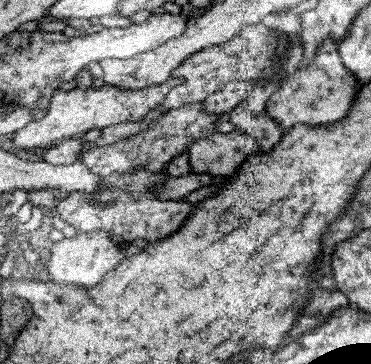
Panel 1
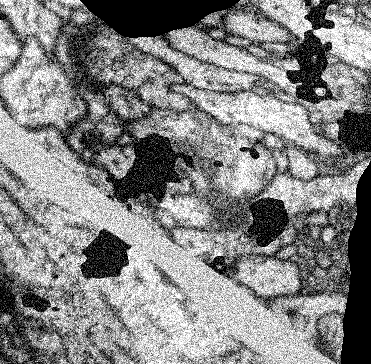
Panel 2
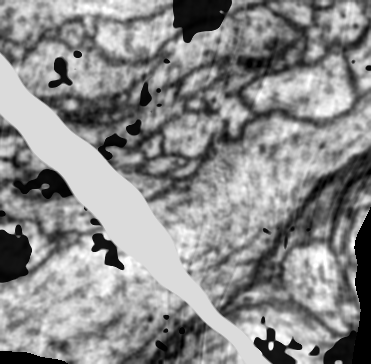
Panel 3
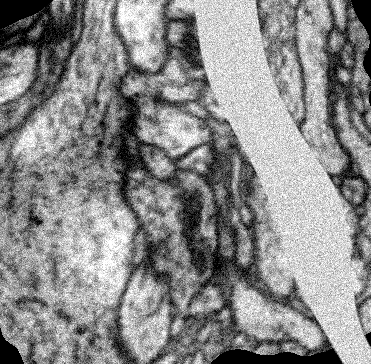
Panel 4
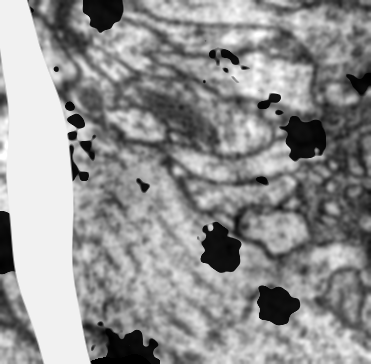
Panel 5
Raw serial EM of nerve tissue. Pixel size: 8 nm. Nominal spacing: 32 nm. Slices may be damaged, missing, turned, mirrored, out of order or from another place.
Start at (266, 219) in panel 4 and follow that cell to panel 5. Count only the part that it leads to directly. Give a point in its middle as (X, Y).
(288, 85)

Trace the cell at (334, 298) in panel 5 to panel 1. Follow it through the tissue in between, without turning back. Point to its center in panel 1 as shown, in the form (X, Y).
(16, 313)

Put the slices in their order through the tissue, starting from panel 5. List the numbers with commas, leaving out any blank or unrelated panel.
5, 2, 1, 3, 4

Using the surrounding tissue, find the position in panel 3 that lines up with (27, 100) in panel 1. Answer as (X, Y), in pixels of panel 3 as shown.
(13, 39)

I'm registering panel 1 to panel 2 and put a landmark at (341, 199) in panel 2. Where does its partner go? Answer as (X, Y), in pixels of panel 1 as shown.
(13, 181)

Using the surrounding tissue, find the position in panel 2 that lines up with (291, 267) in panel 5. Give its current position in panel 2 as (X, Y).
(279, 307)

